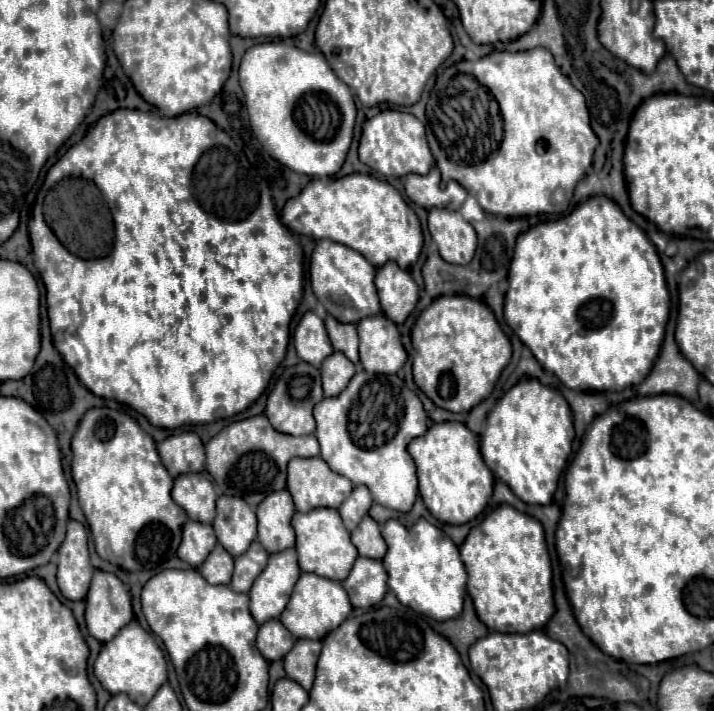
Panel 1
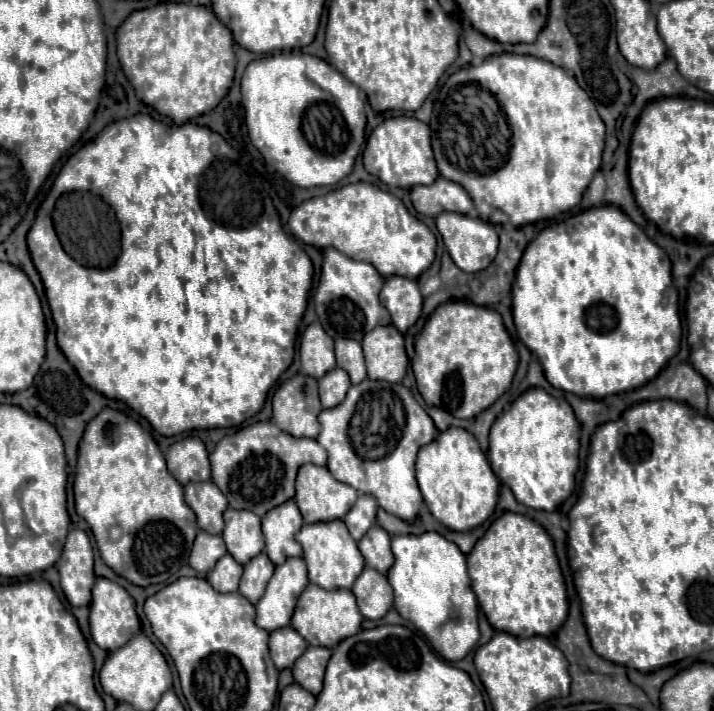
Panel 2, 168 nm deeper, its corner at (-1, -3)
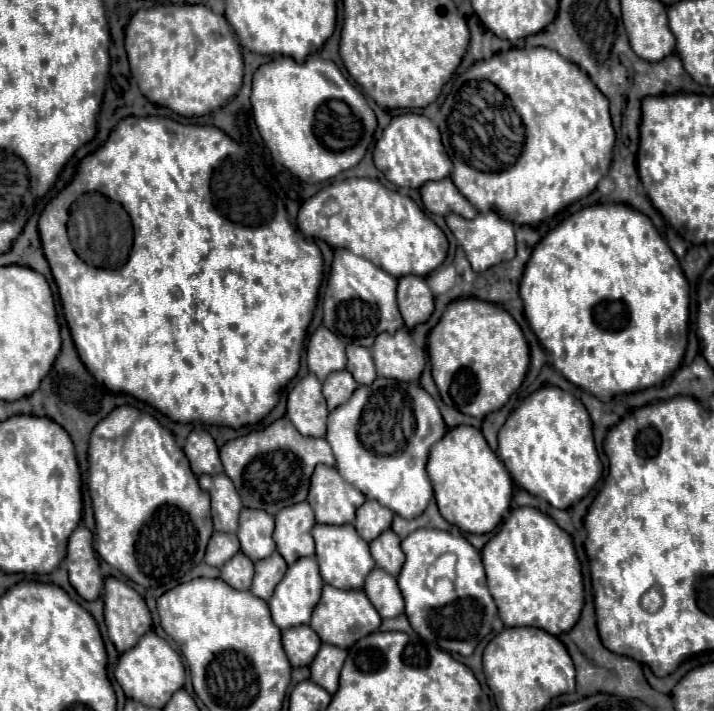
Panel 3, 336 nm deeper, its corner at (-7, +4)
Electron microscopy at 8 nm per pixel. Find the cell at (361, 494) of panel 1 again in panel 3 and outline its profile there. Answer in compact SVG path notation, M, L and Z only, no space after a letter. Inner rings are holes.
M365 499L365 503L355 513L355 527L357 533L365 541L373 541L381 531L391 527L393 511L381 505L377 499Z

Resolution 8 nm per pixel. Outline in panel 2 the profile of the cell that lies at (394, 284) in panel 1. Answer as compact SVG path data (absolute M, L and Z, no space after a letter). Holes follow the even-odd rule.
M391 276L381 290L381 304L389 310L395 328L405 334L409 326L417 322L423 308L423 296L415 280L403 276Z

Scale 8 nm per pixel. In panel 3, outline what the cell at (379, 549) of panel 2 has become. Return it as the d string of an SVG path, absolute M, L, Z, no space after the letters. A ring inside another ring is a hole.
M387 529L377 539L369 543L371 555L377 563L377 567L389 571L391 575L397 575L401 571L401 563L405 563L405 555L401 555L401 539L395 535L395 531Z

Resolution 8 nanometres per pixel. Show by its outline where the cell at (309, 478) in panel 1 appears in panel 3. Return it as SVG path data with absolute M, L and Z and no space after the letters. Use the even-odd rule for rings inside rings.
M317 465L311 477L307 501L315 513L317 523L341 525L353 521L353 515L365 501L365 495L347 483L335 467Z

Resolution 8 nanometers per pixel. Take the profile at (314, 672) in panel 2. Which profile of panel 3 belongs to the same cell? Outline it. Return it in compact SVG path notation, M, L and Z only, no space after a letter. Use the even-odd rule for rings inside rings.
M323 643L321 649L317 651L315 659L309 665L311 671L311 681L315 681L317 685L321 685L325 691L329 691L331 695L337 691L337 679L339 679L339 671L343 667L347 651L329 643Z

